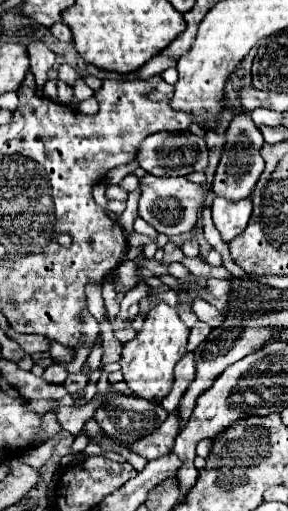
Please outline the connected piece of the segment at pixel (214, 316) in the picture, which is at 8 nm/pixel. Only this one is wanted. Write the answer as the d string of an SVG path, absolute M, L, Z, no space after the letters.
M203 298L195 300L195 304L193 304L193 312L197 314L199 320L203 320L205 324L209 324L211 328L219 328L219 326L223 326L223 320L225 320L223 312L217 310L213 304L209 304L209 302L203 300Z

